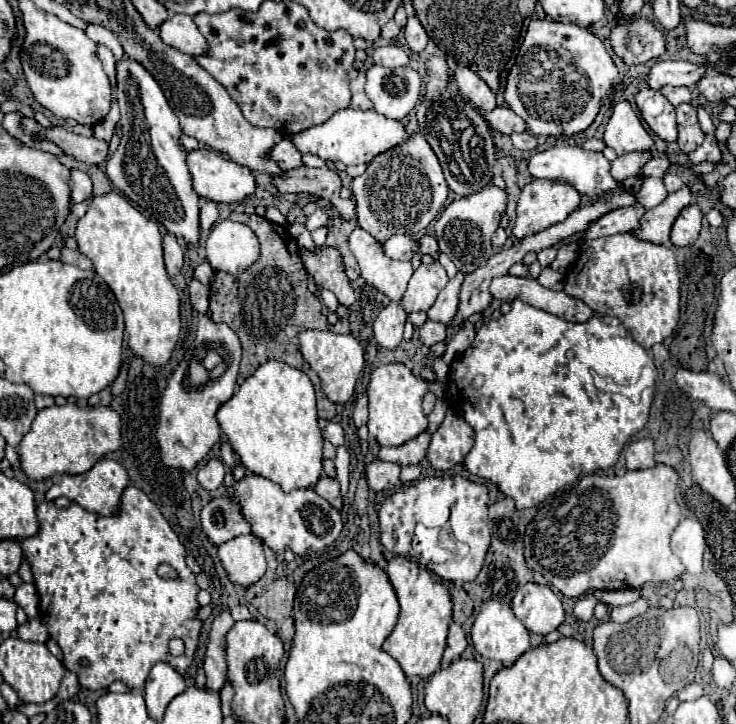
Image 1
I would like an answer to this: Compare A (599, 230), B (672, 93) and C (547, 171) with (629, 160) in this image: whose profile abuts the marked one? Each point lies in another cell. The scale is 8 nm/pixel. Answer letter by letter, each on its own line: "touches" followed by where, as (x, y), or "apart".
A: apart
B: apart
C: touches (612, 176)

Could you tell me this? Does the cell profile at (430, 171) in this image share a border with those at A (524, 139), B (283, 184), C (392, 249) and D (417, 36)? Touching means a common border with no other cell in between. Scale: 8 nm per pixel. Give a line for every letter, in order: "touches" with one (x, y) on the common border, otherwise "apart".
A: apart
B: touches (356, 209)
C: touches (398, 234)
D: apart

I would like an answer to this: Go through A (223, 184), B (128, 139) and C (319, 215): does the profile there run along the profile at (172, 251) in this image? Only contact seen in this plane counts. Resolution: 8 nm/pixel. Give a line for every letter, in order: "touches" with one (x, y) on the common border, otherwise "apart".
A: apart
B: touches (172, 234)
C: apart

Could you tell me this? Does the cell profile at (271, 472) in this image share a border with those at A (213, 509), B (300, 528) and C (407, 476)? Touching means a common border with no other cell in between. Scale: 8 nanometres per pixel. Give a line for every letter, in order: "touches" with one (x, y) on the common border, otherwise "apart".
A: apart
B: touches (278, 484)
C: apart

